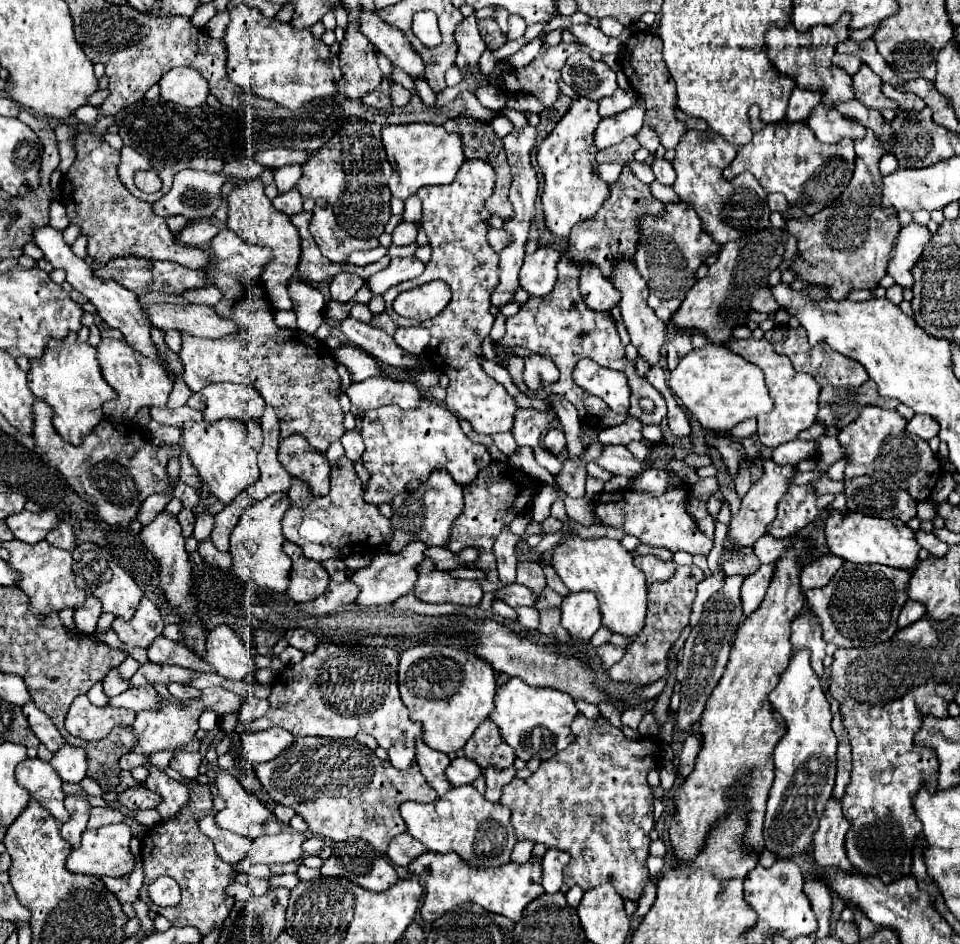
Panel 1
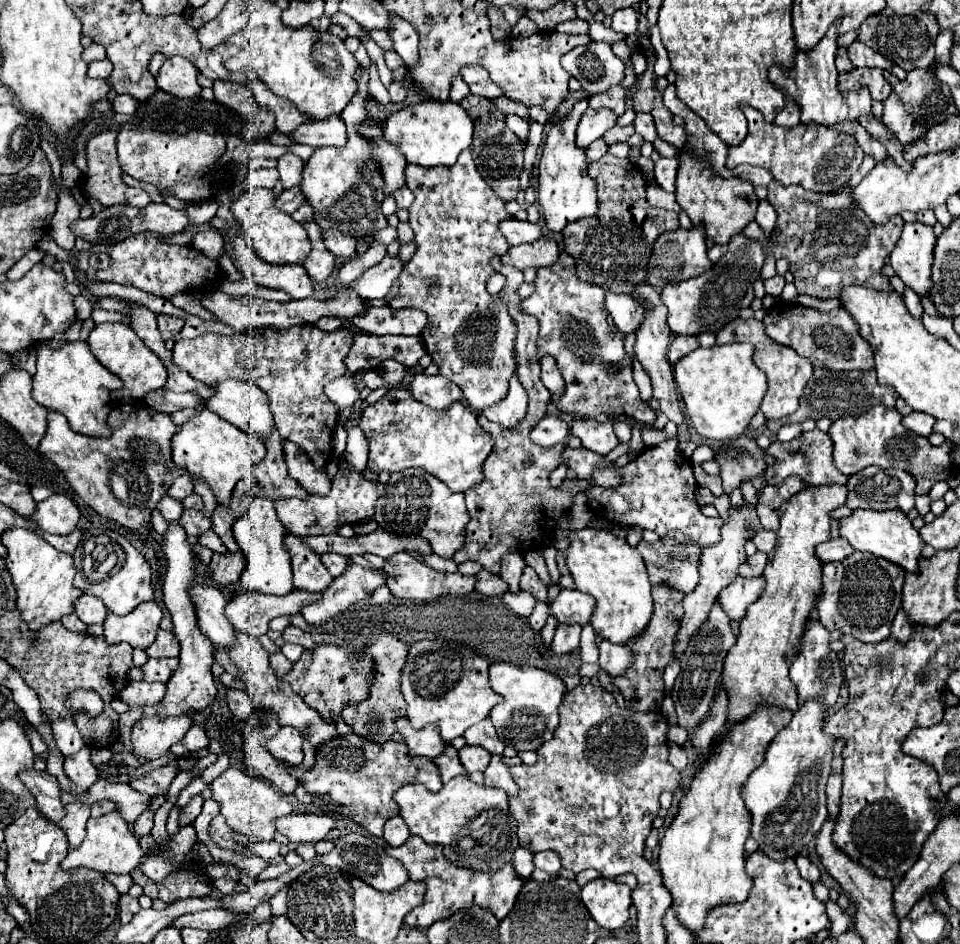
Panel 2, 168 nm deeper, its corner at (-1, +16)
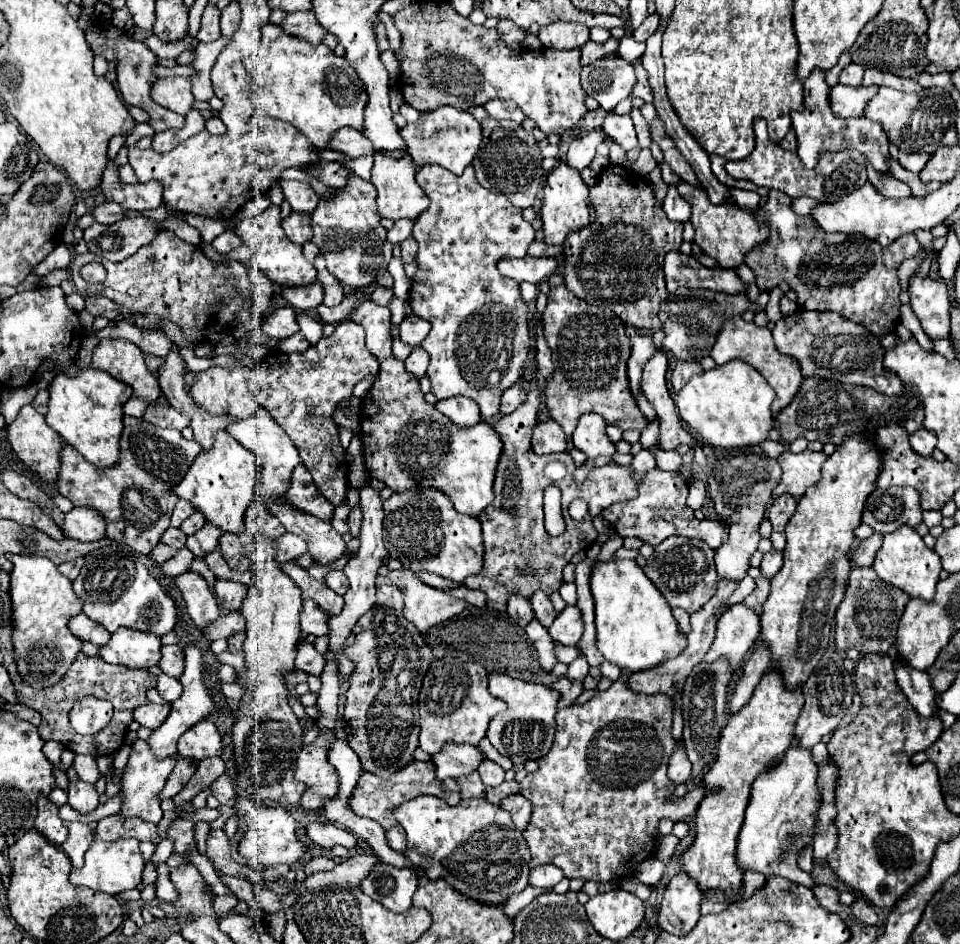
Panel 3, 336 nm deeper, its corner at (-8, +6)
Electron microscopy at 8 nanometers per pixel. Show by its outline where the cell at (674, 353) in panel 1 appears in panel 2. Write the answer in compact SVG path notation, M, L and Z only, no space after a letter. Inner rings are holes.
M675 336L675 340L669 346L669 362L675 366L683 356L693 352L697 346L699 344L695 336Z

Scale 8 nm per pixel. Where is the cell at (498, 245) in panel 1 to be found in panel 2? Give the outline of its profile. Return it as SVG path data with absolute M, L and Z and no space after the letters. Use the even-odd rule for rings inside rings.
M505 220L501 222L501 232L507 238L509 244L523 244L523 242L535 242L543 236L541 226L539 224L531 224L531 222L521 222L521 220Z

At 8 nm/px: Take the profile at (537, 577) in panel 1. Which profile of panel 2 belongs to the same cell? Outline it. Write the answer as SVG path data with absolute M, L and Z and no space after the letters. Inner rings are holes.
M527 566L523 570L523 576L521 576L521 590L527 590L531 592L539 602L547 602L547 588L543 586L543 582L539 580L539 576L535 574L535 570L531 566Z

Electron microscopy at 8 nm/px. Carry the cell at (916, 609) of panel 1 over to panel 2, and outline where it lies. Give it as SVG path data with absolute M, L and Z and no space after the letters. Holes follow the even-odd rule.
M897 612L893 624L891 624L891 638L899 640L899 644L905 644L909 640L913 632L913 626L909 624L909 618L905 616L905 612Z

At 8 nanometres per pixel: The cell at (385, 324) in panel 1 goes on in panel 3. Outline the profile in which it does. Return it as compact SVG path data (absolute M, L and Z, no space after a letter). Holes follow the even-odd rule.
M372 300L352 312L352 320L366 332L368 350L380 360L380 376L363 398L359 414L366 470L394 492L410 486L434 486L450 496L458 512L478 516L494 500L492 482L502 442L488 422L458 428L424 400L418 378L404 368L404 362L392 358L391 316L389 308Z

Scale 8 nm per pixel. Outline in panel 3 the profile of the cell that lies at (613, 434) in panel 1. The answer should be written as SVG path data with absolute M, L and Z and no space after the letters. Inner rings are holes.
M654 468L638 482L638 496L634 500L612 504L610 508L604 508L602 518L608 520L622 538L634 536L646 544L656 546L662 540L666 540L668 536L678 534L678 536L686 536L686 538L704 540L706 544L710 544L710 548L716 550L728 538L726 522L698 520L698 518L690 516L686 498L688 498L688 482L684 478L680 478L676 472L664 472L660 468Z

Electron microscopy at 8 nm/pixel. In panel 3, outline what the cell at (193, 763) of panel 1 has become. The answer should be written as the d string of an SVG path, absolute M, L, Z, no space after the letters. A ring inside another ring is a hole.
M208 720L200 722L198 726L192 726L192 730L182 734L182 738L178 742L178 754L182 758L190 758L190 760L194 758L196 762L200 762L204 758L220 756L222 742L220 742L220 734L218 734L216 726Z

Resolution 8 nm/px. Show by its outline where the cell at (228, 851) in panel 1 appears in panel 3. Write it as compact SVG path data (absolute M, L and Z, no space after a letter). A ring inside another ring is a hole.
M212 830L208 836L208 858L230 876L244 876L254 880L254 870L248 866L240 866L230 856L230 842L224 830Z

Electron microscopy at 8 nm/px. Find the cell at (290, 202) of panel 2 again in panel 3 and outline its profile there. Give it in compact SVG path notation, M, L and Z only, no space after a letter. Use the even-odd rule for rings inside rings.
M290 212L288 218L282 220L282 228L288 238L292 238L296 244L304 244L312 238L310 230L310 214L306 212Z

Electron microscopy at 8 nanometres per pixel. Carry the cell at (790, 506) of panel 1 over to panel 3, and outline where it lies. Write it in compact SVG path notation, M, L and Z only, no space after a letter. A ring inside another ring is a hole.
M782 494L778 498L774 498L770 510L768 510L768 520L772 522L772 546L774 550L784 550L784 526L790 520L790 516L796 510L798 500L792 498L790 494Z

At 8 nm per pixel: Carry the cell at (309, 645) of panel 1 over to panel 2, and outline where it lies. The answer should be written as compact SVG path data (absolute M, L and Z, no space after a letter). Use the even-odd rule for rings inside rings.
M287 626L287 628L283 630L283 640L285 640L285 642L291 642L291 644L301 644L305 650L315 648L315 642L313 642L311 634L309 634L309 632L303 632L303 630L295 628L295 626Z

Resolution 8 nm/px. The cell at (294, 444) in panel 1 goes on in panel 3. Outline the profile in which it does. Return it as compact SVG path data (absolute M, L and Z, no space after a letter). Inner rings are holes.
M298 464L292 472L286 500L304 512L310 512L322 520L330 520L334 506L316 490L316 484L304 464Z

